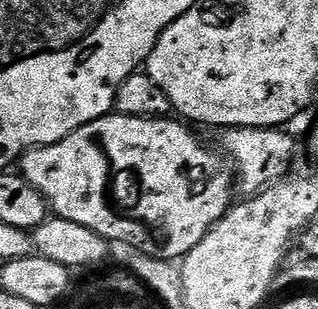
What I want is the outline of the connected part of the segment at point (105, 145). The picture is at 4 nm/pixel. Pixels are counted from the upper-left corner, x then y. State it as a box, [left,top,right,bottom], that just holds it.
[18,114,234,262]

